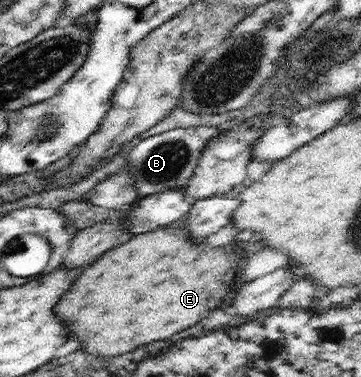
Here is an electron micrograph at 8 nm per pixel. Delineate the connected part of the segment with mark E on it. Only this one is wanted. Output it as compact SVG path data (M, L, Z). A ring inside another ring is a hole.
M184 218L124 239L123 244L107 249L95 264L85 268L67 296L60 298L54 308L56 316L71 330L71 336L77 336L83 342L83 348L91 352L91 356L119 356L155 340L166 340L200 322L207 313L223 305L221 298L233 284L237 260L243 258L241 248L233 242L221 248L207 248L205 244L199 246L193 244L187 232Z

